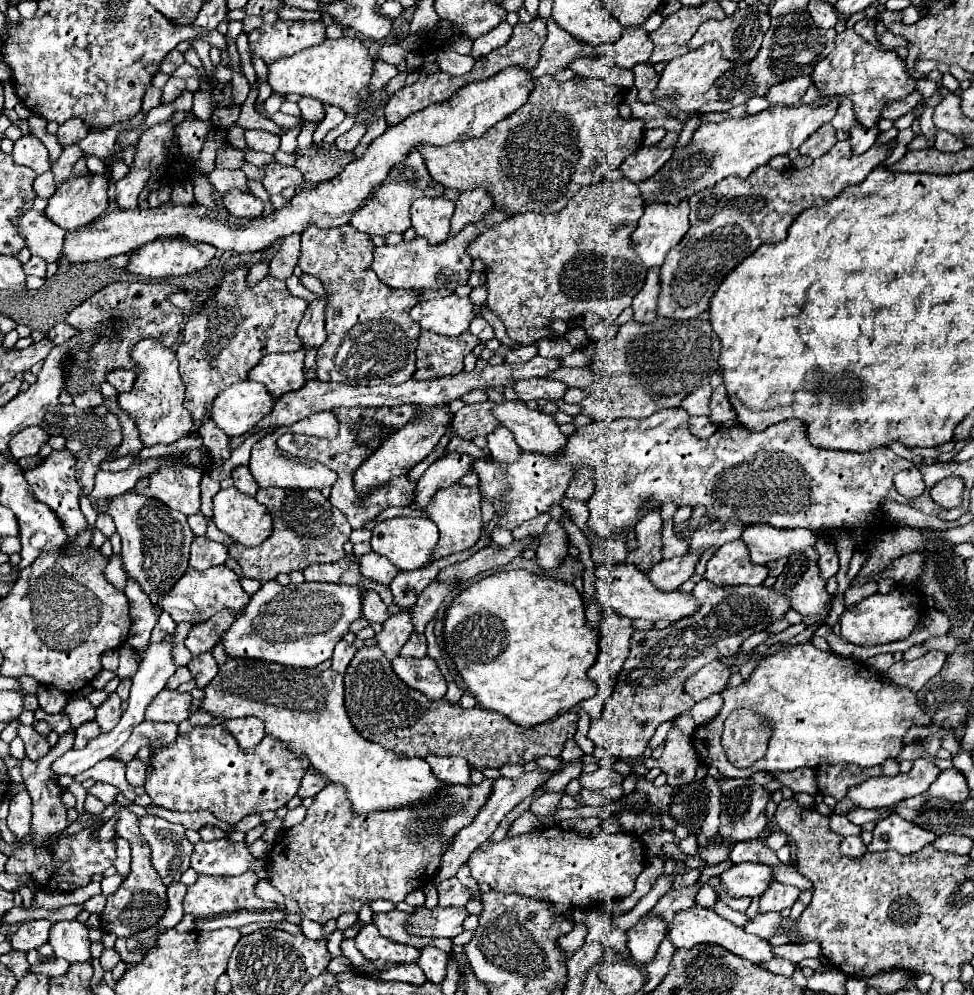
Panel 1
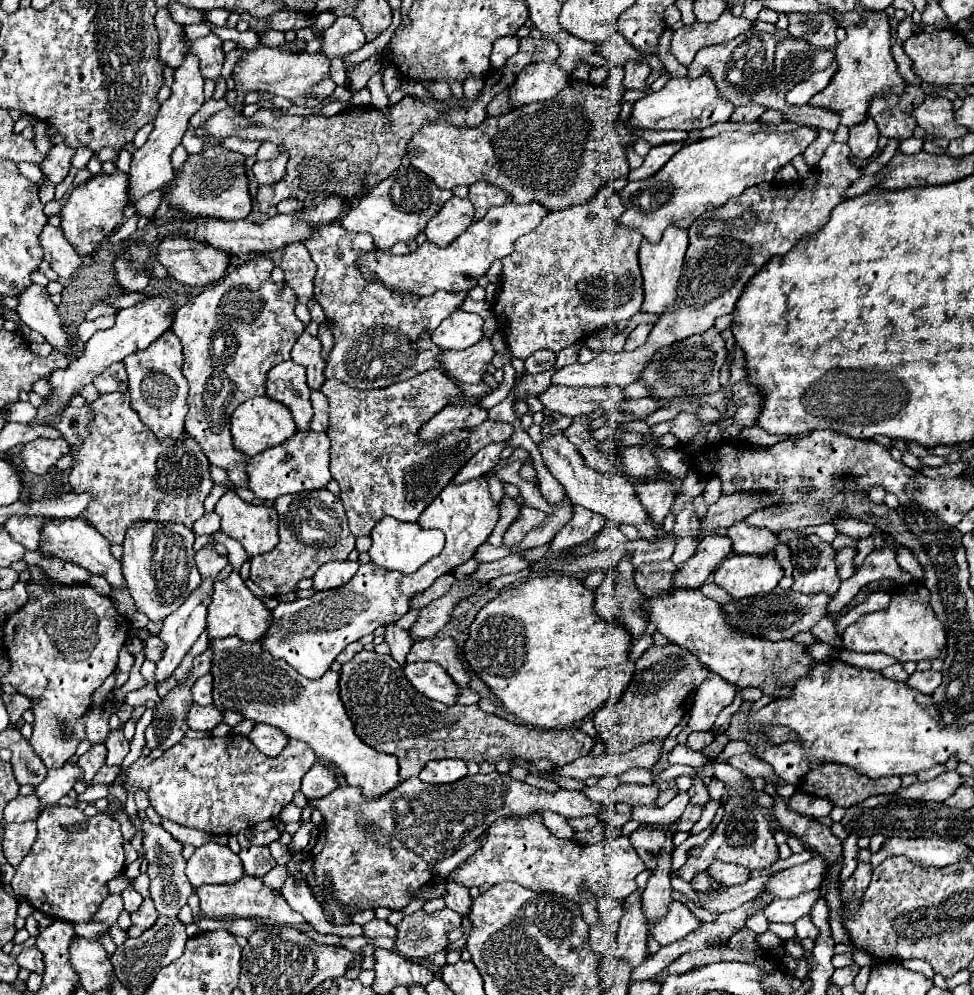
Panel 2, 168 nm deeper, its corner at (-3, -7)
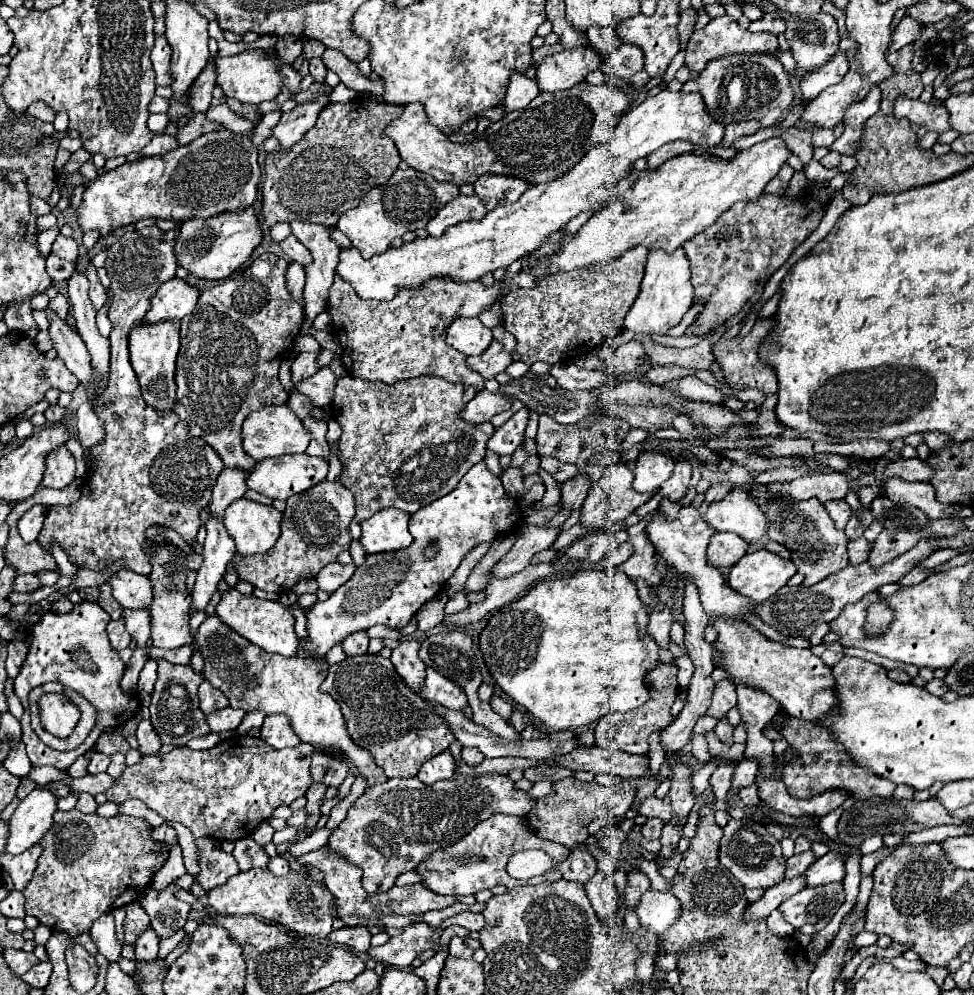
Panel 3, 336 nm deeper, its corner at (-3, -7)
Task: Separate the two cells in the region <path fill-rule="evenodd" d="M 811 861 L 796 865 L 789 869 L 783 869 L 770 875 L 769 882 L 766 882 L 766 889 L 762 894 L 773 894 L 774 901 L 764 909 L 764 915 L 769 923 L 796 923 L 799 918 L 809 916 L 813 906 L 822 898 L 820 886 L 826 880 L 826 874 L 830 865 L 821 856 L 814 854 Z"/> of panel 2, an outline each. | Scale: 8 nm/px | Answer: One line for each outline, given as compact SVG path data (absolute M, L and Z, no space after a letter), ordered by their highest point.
M814 854L811 861L783 869L770 875L762 894L773 894L774 900L792 898L820 888L830 865L821 856Z
M820 888L792 898L776 899L764 909L769 923L796 923L799 918L809 916L813 906L822 898Z

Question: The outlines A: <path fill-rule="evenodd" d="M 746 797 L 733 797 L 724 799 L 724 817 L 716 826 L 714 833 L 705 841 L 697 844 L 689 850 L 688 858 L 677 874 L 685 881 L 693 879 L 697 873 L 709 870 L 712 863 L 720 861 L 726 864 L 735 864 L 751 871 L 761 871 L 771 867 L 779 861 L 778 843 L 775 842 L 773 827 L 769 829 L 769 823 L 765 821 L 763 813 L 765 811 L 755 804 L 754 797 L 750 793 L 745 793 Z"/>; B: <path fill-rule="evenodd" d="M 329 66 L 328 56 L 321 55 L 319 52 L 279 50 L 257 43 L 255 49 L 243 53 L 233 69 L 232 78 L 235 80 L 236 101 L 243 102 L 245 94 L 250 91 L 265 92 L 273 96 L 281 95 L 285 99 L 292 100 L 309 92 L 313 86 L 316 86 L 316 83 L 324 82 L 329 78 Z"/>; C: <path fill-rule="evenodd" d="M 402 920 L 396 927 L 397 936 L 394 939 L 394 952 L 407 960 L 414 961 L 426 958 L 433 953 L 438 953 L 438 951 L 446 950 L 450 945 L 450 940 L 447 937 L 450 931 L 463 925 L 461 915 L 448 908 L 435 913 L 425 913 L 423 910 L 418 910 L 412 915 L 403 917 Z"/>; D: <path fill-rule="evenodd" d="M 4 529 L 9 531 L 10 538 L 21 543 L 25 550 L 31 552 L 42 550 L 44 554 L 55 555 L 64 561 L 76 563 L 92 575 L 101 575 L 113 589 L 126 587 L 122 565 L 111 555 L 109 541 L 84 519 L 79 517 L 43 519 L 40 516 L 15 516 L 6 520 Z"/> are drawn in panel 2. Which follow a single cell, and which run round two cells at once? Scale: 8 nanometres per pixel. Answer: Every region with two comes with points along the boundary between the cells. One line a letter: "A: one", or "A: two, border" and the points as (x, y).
A: one
B: one
C: one
D: two, border (43, 519), (39, 539), (40, 549)

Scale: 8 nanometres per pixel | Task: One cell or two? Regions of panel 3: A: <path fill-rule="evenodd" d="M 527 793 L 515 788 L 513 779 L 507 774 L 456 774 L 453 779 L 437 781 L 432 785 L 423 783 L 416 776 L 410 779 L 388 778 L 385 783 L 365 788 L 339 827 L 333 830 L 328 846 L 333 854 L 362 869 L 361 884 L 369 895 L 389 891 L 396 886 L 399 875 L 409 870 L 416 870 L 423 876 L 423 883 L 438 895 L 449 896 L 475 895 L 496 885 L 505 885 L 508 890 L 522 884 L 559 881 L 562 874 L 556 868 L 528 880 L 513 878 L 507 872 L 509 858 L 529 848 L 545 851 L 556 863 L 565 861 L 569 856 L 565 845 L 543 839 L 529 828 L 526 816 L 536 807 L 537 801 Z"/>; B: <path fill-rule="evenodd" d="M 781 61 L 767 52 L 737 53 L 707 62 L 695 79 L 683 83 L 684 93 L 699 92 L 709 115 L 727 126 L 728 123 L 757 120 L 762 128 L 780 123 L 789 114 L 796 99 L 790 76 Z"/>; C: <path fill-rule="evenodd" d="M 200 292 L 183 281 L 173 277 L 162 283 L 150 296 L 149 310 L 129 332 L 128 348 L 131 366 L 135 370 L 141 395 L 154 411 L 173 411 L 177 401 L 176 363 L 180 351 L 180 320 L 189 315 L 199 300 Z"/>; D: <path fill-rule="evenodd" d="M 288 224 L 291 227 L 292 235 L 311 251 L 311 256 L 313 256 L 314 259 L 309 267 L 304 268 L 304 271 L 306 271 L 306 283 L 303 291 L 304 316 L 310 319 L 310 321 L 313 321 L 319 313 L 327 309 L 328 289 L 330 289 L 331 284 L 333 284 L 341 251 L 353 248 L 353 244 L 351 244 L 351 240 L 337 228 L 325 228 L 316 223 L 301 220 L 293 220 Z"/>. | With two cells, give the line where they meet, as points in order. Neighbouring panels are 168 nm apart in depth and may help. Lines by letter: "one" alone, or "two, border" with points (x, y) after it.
A: two, border (525, 816), (501, 813), (490, 814), (457, 842), (430, 854), (415, 869)
B: one
C: two, border (179, 320), (172, 319), (170, 321), (147, 324), (141, 323)
D: two, border (330, 228), (329, 237), (342, 249)

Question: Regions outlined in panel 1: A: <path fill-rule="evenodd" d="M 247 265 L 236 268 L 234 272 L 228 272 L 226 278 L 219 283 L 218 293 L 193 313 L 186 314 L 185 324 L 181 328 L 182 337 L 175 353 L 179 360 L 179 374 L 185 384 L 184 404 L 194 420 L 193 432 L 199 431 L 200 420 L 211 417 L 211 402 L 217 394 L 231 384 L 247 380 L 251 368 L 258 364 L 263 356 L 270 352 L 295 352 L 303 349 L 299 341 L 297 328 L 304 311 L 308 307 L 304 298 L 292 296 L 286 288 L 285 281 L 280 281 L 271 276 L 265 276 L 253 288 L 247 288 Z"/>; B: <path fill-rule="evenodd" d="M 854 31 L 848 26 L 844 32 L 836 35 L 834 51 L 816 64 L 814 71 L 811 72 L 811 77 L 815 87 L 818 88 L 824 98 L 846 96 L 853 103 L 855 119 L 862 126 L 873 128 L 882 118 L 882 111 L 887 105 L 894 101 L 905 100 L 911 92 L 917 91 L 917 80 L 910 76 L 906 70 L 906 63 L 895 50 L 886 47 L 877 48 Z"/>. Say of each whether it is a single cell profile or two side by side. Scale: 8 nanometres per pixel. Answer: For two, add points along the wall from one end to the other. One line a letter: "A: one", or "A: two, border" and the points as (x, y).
A: one
B: one

